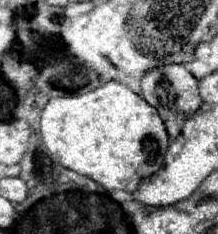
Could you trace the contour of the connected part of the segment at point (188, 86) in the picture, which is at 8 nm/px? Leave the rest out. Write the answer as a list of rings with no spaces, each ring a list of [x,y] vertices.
[[[179,63],[147,69],[147,73],[143,73],[141,77],[141,97],[161,115],[163,121],[177,121],[177,123],[185,121],[201,105],[197,79],[191,75],[191,71],[185,65]]]

